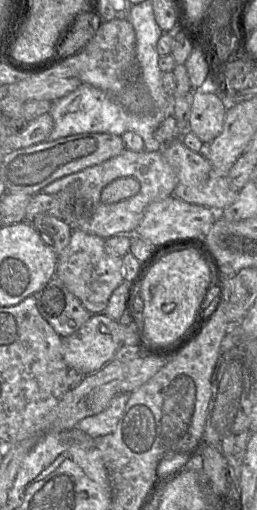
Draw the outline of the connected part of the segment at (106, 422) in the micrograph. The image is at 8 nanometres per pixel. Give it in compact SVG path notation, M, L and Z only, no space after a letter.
M118 393L102 412L81 419L77 427L91 437L105 436L112 433L129 401L130 393Z

